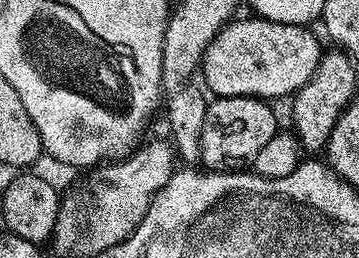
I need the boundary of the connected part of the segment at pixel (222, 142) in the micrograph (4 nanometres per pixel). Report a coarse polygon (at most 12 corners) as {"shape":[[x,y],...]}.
{"shape":[[213,99],[201,160],[213,172],[256,162],[278,131],[271,103]]}

